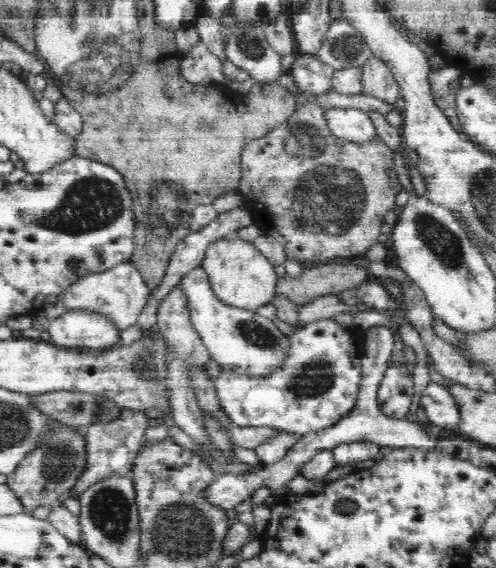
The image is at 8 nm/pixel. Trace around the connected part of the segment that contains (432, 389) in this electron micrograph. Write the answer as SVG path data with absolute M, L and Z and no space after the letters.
M430 382L422 392L420 404L426 413L427 422L444 428L458 426L458 405L451 397L450 390L440 384Z

